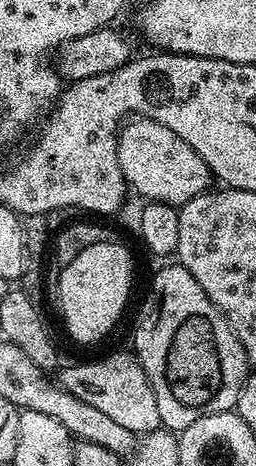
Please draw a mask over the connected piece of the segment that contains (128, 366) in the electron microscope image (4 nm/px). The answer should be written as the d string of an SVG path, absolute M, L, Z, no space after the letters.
M131 352L112 353L101 361L88 361L85 365L68 365L59 370L59 385L70 395L78 395L82 403L90 403L90 407L98 407L110 419L115 419L126 431L137 435L155 433L161 428L158 415L158 399L154 399L154 387L148 381L146 371L139 359Z

